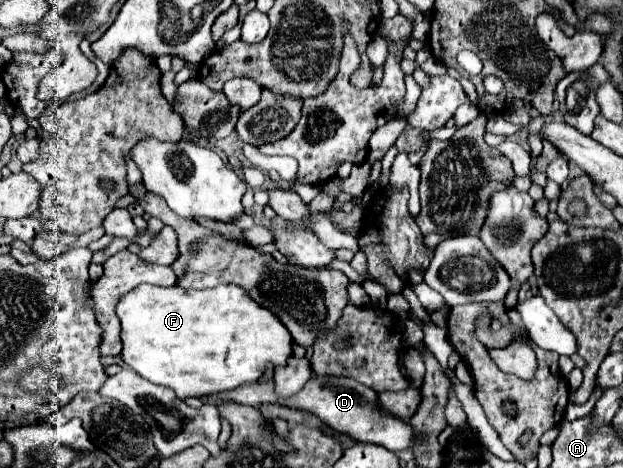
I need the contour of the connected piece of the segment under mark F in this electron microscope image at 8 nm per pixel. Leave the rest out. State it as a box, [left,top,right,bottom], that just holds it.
[116,284,292,398]

